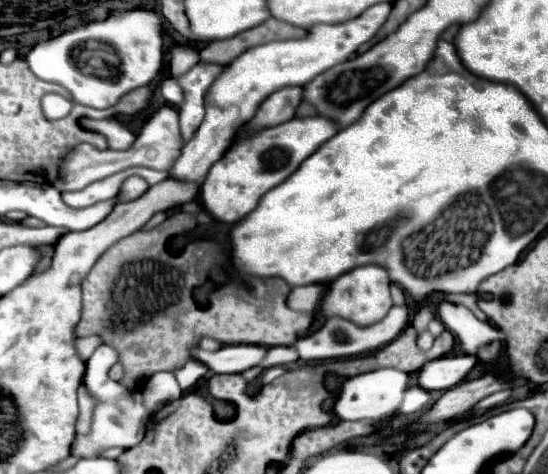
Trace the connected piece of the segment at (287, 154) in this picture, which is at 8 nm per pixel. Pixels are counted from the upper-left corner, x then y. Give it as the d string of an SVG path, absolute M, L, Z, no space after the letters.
M314 116L294 118L274 128L256 132L248 138L236 140L226 150L226 154L210 168L200 188L204 208L216 220L234 224L236 220L240 220L240 216L246 216L254 210L262 194L286 180L300 166L300 162L306 160L306 156L310 156L320 144L324 144L336 132L338 128L334 128L334 124L330 124L328 120L318 120L318 116Z

